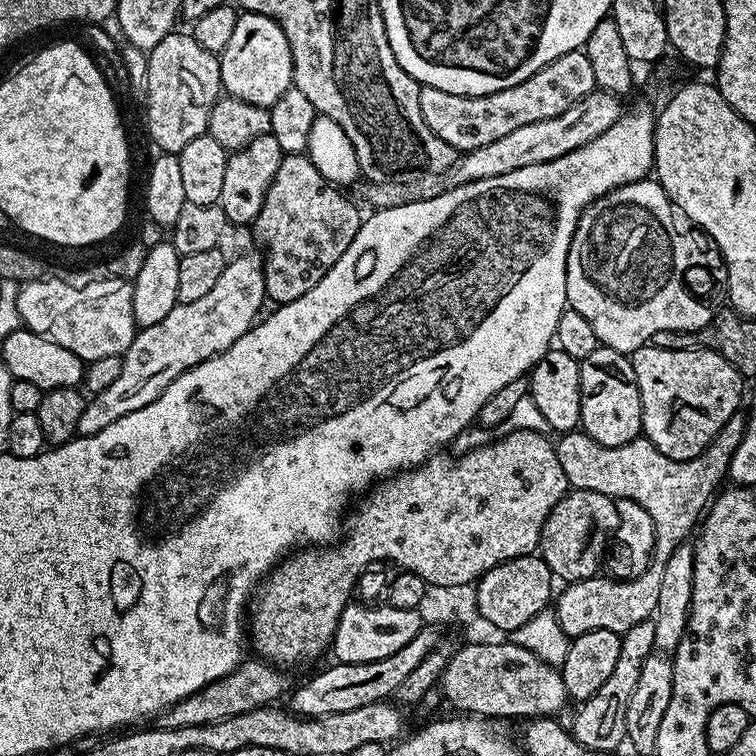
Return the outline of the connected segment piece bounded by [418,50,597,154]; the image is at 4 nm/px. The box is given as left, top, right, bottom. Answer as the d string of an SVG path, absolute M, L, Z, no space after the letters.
M582 50L567 52L562 54L562 58L554 58L538 74L530 74L526 82L518 82L518 86L510 86L506 90L498 90L494 94L485 96L463 96L462 94L446 94L446 90L438 90L434 86L421 87L418 94L418 106L422 106L422 118L442 142L454 146L457 153L473 152L478 150L478 146L487 146L490 142L495 142L497 138L503 138L505 134L510 134L514 130L519 130L521 126L530 126L530 122L542 122L546 118L558 118L574 102L582 102L586 94L597 91L594 82L594 69L590 67L590 58Z

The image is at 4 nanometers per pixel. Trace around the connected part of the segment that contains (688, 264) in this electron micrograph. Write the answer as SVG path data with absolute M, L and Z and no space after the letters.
M645 178L633 184L610 190L605 196L599 196L593 204L585 208L584 213L580 216L576 233L570 242L570 254L566 266L567 307L578 310L578 314L582 314L582 318L586 318L586 322L590 322L590 326L594 326L594 334L598 334L603 347L631 354L637 352L639 348L643 348L645 344L655 341L657 339L655 336L659 332L688 332L688 334L694 334L699 328L708 325L725 303L728 270L722 263L720 251L714 247L711 240L703 235L696 234L696 237L691 240L686 233L680 232L675 218L672 217L672 212L674 213L674 205L668 199L668 195L664 193L664 187L655 179Z

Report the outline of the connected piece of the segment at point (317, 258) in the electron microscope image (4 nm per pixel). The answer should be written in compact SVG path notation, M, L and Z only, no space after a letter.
M285 154L282 158L254 221L256 236L264 243L264 291L269 301L289 304L302 298L306 290L314 290L354 242L362 215L355 202L340 192L343 191L330 184L306 154Z

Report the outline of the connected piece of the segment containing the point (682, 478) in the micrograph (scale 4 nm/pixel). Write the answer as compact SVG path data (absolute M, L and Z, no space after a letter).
M743 415L731 416L710 446L689 460L666 458L666 454L643 438L631 440L623 446L602 446L583 430L577 430L565 432L555 441L558 463L562 465L562 474L566 474L572 488L598 490L598 494L611 496L615 501L638 502L638 506L642 506L642 510L654 518L656 527L652 563L641 576L632 576L628 580L603 580L603 575L597 574L590 580L571 581L565 587L568 589L555 597L554 611L567 636L575 638L590 630L614 630L623 634L630 630L630 626L653 619L666 562L670 562L670 554L674 554L674 550L678 550L678 546L693 535L710 501L725 483L734 450L738 450L738 442L744 436L745 423Z

